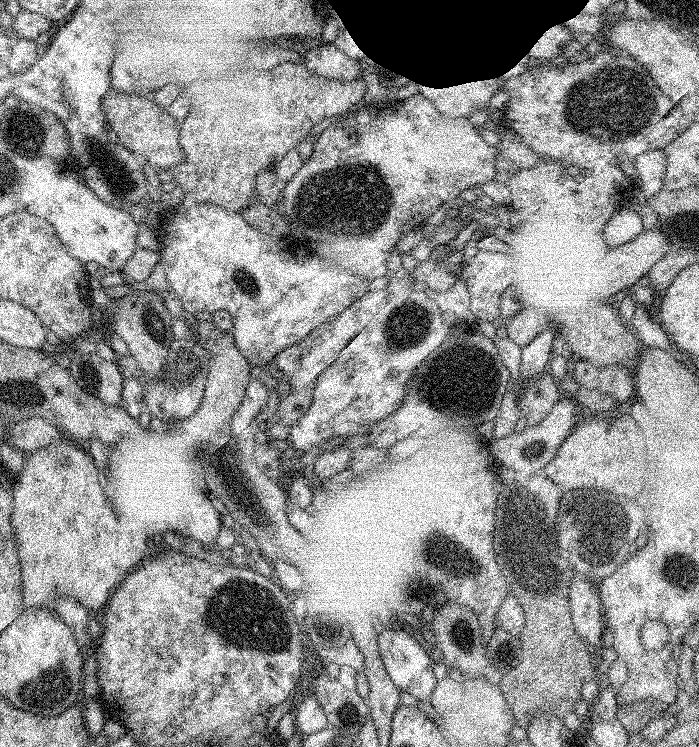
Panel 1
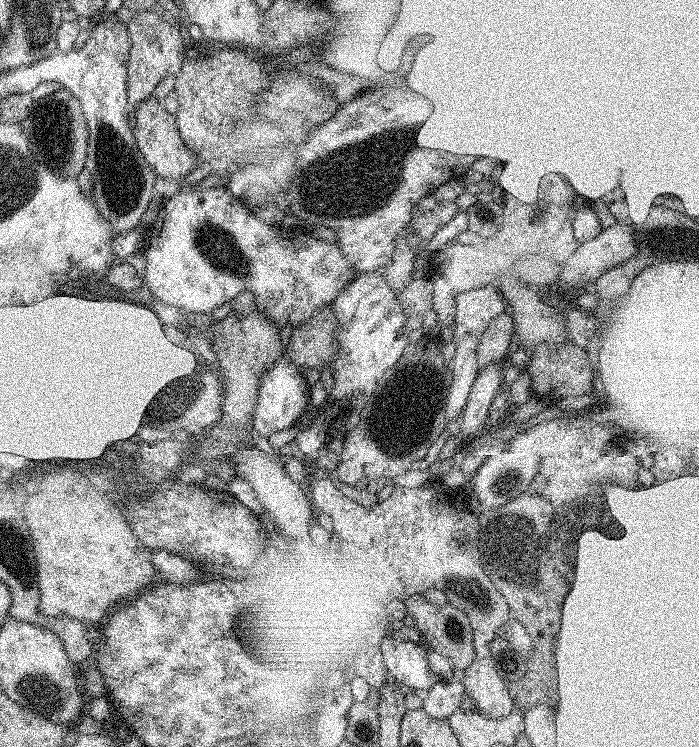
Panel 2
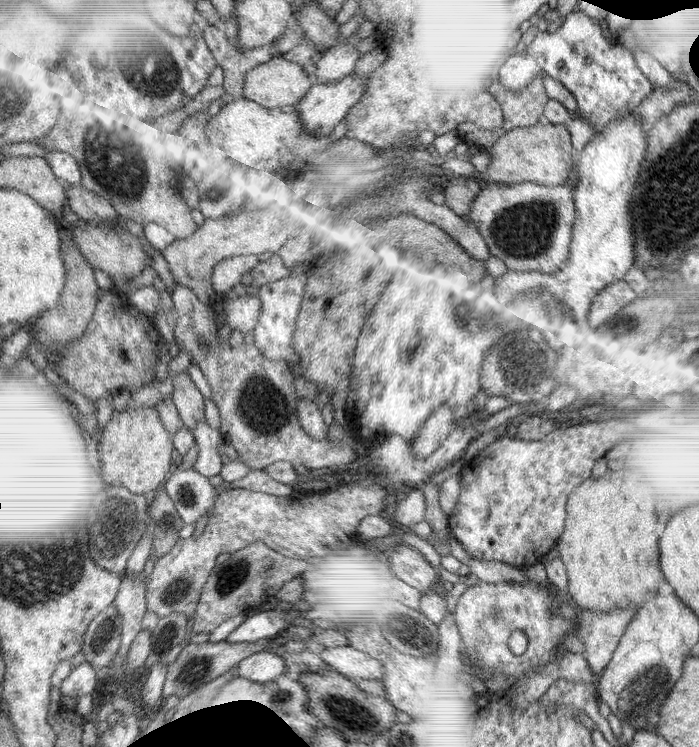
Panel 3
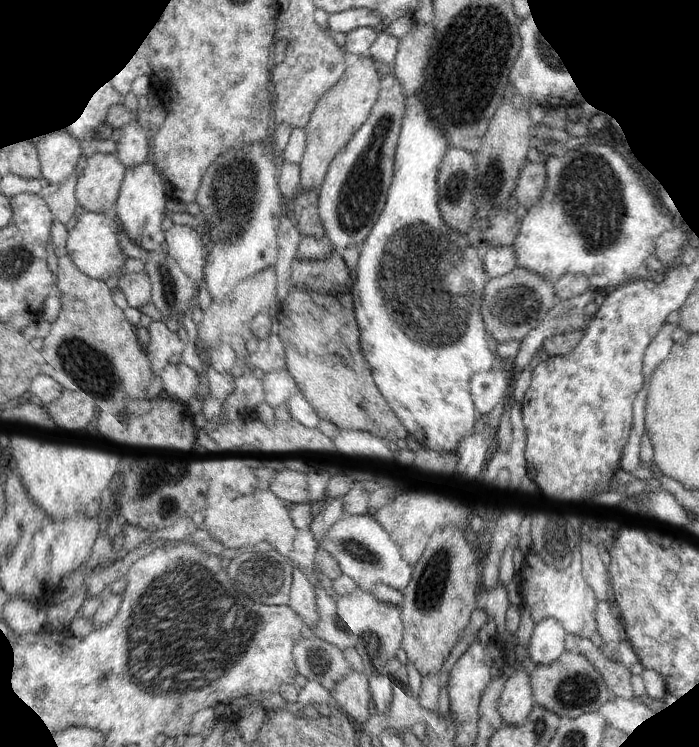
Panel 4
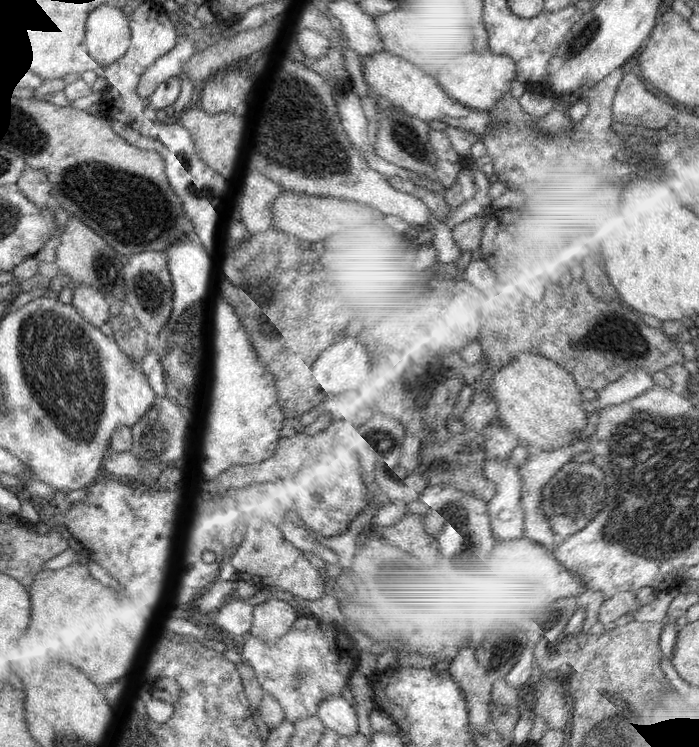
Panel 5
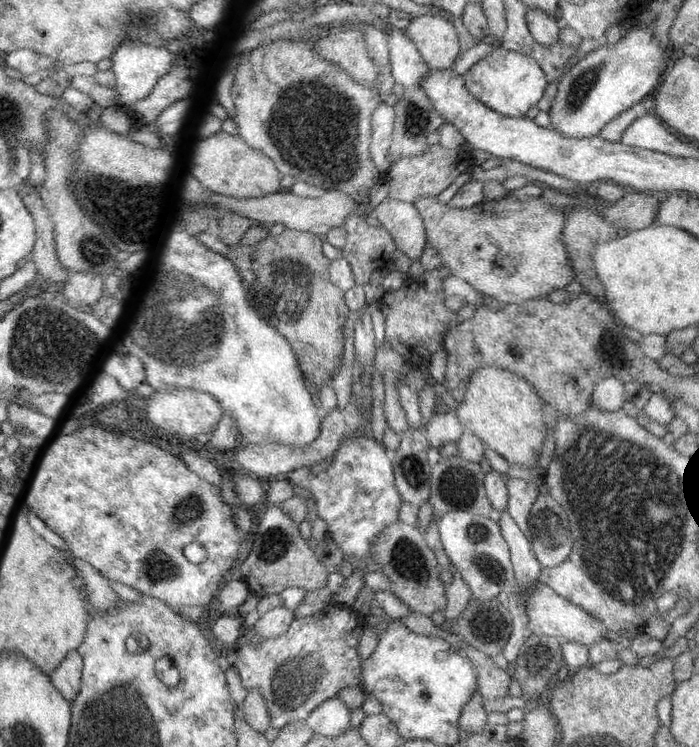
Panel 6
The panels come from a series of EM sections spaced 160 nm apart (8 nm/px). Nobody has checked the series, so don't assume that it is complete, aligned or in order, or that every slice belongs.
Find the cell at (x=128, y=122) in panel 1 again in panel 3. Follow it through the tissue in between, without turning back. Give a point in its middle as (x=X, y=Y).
(x=540, y=155)

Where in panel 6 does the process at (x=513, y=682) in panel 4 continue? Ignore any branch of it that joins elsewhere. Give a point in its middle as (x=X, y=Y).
(x=377, y=730)

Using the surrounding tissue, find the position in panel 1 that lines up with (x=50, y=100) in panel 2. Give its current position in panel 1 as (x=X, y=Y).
(x=9, y=113)

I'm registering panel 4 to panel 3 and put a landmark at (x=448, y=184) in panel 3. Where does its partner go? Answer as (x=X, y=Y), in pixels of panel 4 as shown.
(x=286, y=206)

